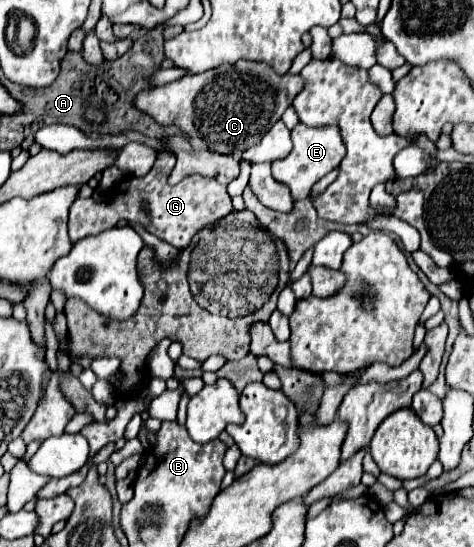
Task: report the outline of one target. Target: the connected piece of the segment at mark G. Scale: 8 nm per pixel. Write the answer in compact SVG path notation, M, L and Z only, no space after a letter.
M161 150L157 154L155 166L149 174L141 178L129 178L127 188L123 192L115 192L109 200L95 200L95 198L75 198L69 210L69 238L77 242L77 238L85 238L87 234L97 234L107 228L113 228L119 220L131 220L141 224L147 232L155 234L157 238L169 242L171 246L183 250L191 244L191 238L205 226L219 222L229 212L233 212L231 196L227 194L225 186L213 178L191 174L185 176L177 186L169 186L167 178L175 166L175 154Z

